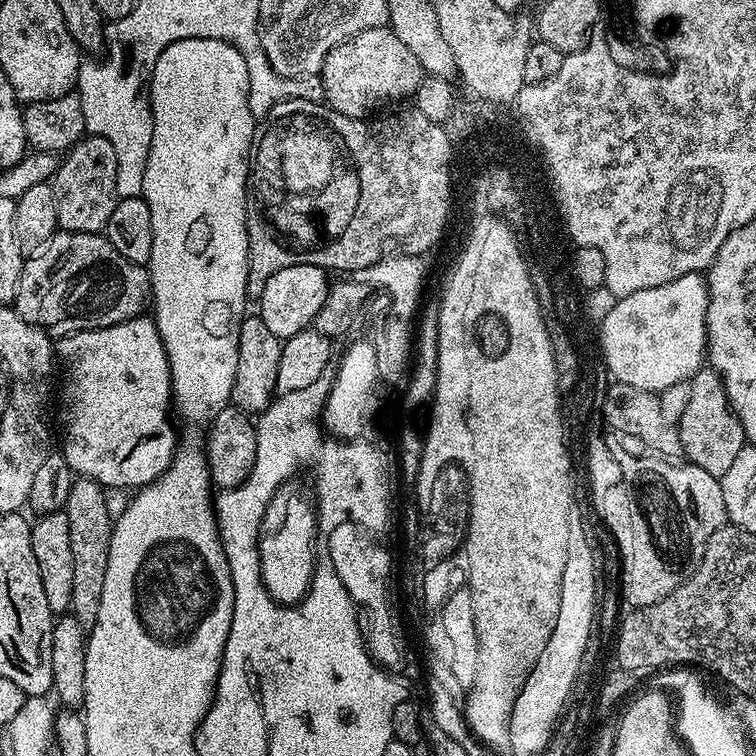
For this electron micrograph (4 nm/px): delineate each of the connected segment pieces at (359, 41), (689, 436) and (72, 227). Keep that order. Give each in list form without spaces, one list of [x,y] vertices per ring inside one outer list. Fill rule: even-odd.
[[[385,26],[362,30],[362,34],[354,34],[354,38],[334,46],[324,60],[318,80],[324,83],[324,96],[333,111],[365,119],[375,113],[372,111],[390,102],[415,97],[425,75],[414,53],[399,40],[391,27]]]
[[[711,366],[696,371],[691,380],[687,381],[687,386],[690,399],[686,401],[686,410],[682,410],[679,424],[675,425],[682,442],[682,453],[687,463],[702,466],[706,474],[719,478],[726,474],[726,470],[730,470],[730,465],[744,449],[746,441],[742,422],[738,422],[730,406],[722,378]]]
[[[88,134],[69,148],[61,159],[60,169],[50,181],[54,190],[54,206],[58,206],[59,227],[66,232],[103,233],[118,199],[117,174],[118,154],[114,154],[114,146],[110,146],[106,138]]]

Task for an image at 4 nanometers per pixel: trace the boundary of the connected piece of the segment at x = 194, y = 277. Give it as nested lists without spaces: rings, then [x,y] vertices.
[[[202,38],[179,40],[170,46],[166,46],[166,50],[162,50],[162,54],[158,54],[158,62],[154,62],[154,74],[152,75],[152,80],[148,84],[148,97],[152,99],[154,134],[150,138],[150,158],[146,158],[146,174],[142,178],[142,190],[144,191],[143,197],[146,206],[150,206],[150,226],[154,226],[154,246],[150,250],[150,262],[146,266],[150,281],[150,304],[151,307],[156,307],[156,313],[154,313],[156,329],[164,343],[166,358],[170,366],[170,374],[172,375],[172,403],[174,405],[175,415],[177,417],[180,415],[188,424],[201,424],[201,426],[207,426],[212,423],[214,417],[217,416],[223,408],[229,407],[232,399],[232,391],[234,390],[234,370],[238,370],[238,330],[246,315],[244,303],[249,303],[250,300],[248,291],[246,290],[246,282],[248,281],[248,166],[252,155],[252,142],[256,139],[258,131],[257,117],[253,116],[250,106],[248,105],[250,102],[250,70],[246,70],[246,58],[244,55],[232,44],[227,44],[221,40],[203,40]]]

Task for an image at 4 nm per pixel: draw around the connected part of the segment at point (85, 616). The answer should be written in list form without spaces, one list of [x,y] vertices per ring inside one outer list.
[[[73,479],[68,505],[62,510],[70,522],[70,551],[74,557],[74,594],[71,615],[82,622],[85,630],[90,630],[98,622],[98,606],[102,606],[102,589],[106,583],[106,558],[110,552],[110,534],[114,523],[113,513],[106,510],[105,489],[96,480]]]

